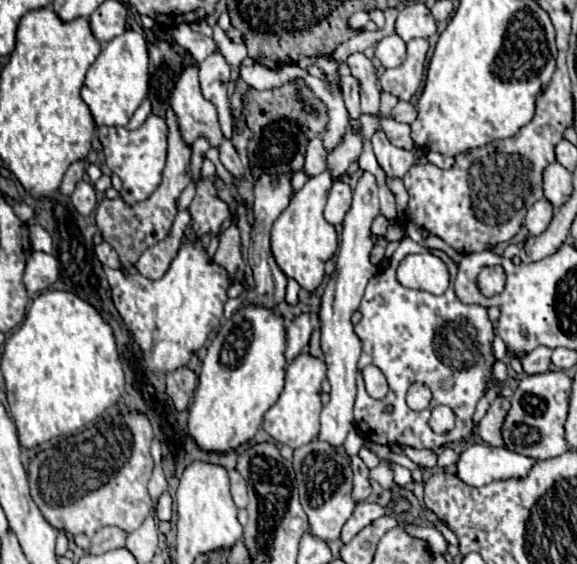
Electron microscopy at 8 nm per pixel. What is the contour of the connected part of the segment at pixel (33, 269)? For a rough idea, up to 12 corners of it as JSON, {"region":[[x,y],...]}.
{"region":[[32,252],[24,284],[30,296],[58,280],[58,260]]}

